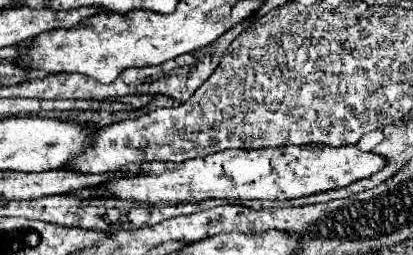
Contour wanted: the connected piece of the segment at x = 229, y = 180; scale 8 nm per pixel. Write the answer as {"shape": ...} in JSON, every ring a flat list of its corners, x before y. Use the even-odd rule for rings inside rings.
{"shape":[[358,145,344,147,266,147,266,149,226,149,208,157,184,163,144,163,138,175,120,177,106,183,108,195,132,201,188,203,202,199,294,199,312,193,346,187,370,177,384,167,384,157,362,151]]}

